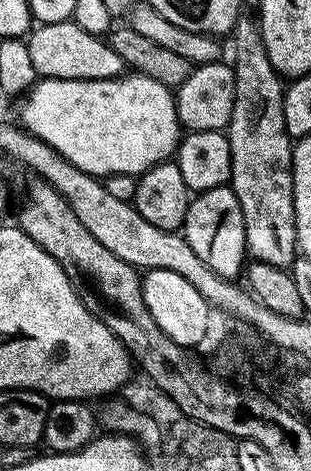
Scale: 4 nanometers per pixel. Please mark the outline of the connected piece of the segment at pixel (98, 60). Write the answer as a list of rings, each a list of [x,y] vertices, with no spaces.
[[[72,20],[38,25],[28,35],[27,41],[31,64],[35,64],[35,72],[41,78],[107,80],[108,78],[119,78],[127,70],[125,61],[121,59],[119,52],[115,52],[112,44],[104,37],[91,32],[83,32],[83,28],[79,28],[79,24]]]

